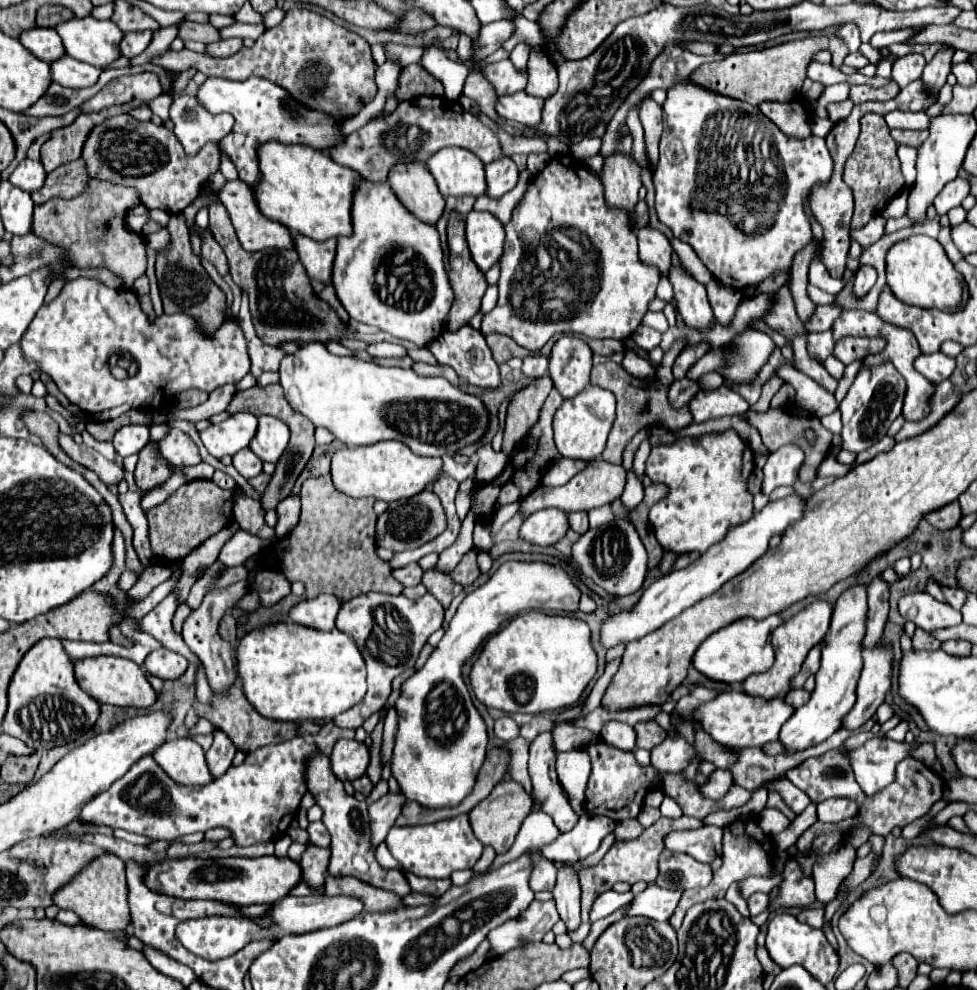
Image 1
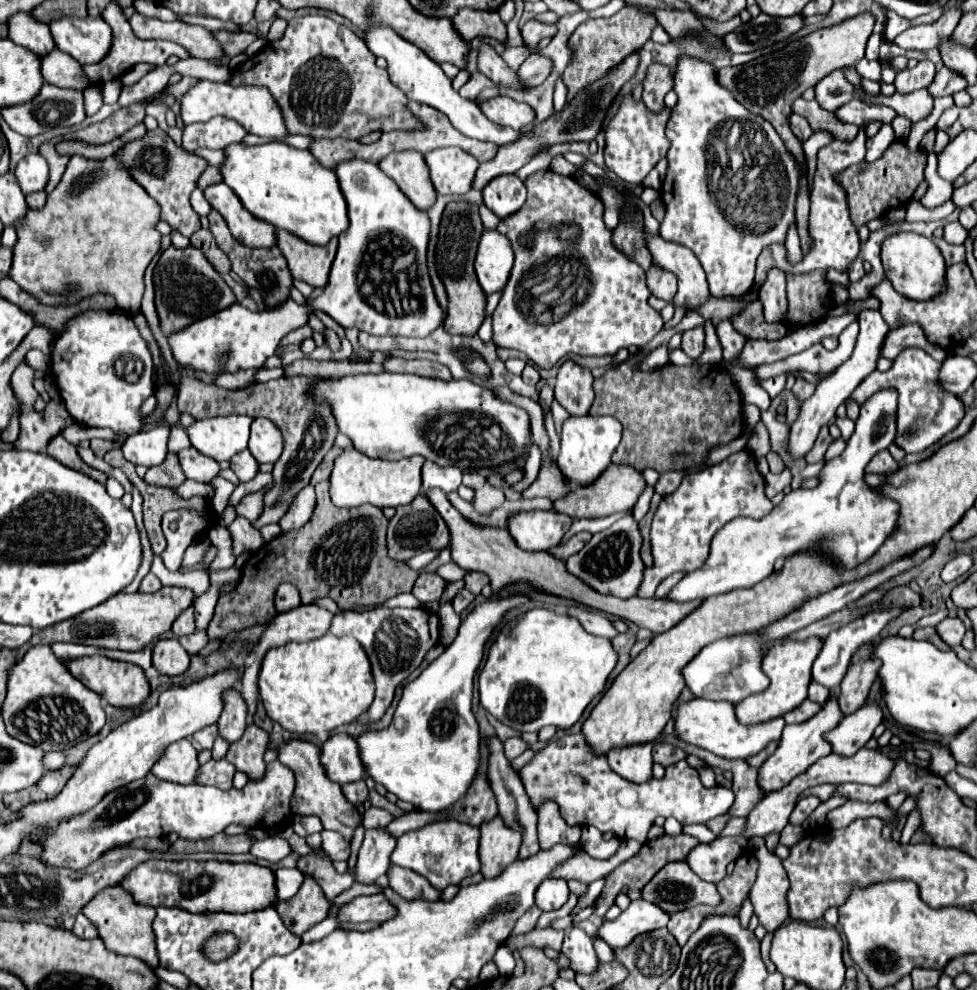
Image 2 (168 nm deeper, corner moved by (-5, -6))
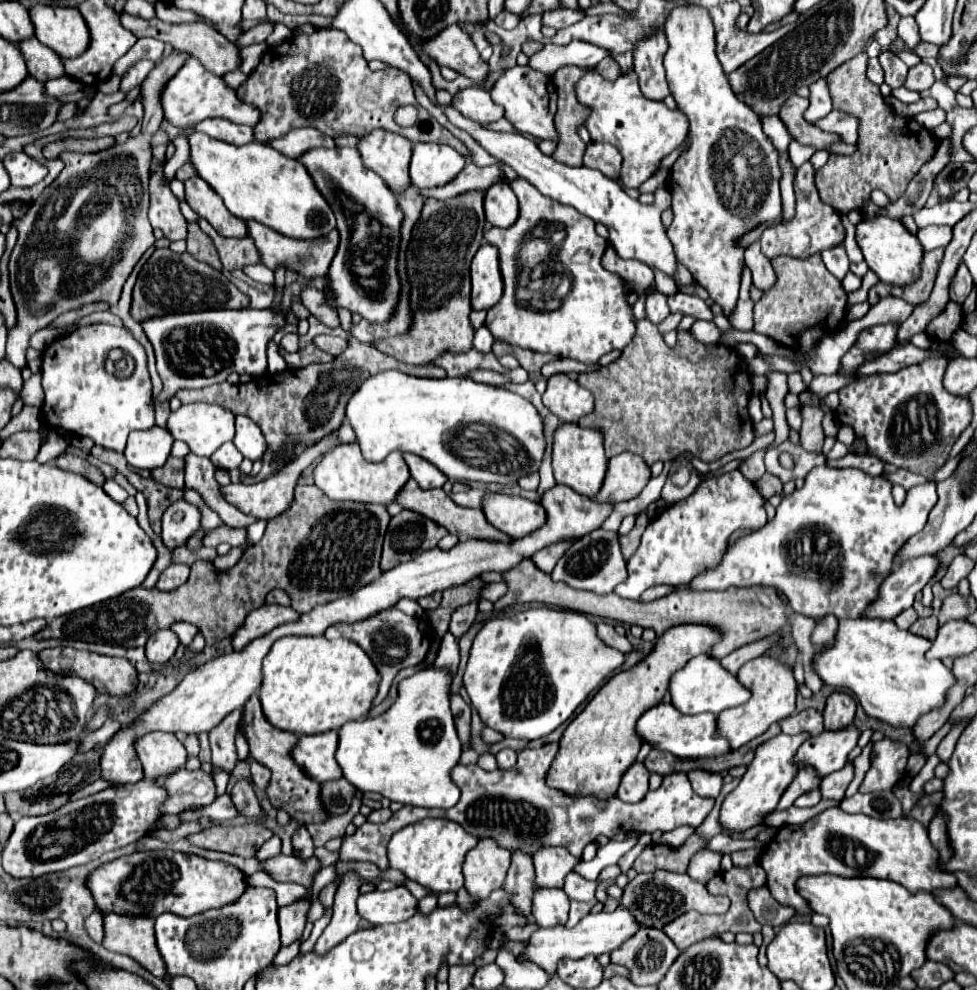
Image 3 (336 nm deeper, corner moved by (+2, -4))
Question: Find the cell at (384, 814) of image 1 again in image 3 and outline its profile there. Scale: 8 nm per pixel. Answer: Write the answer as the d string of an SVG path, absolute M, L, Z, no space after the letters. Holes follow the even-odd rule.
M348 873L342 877L342 885L336 891L334 899L334 915L330 925L324 929L324 933L318 937L314 945L314 953L324 955L338 943L342 943L348 935L352 935L360 925L360 915L356 911L356 899L360 889L360 877L356 873Z

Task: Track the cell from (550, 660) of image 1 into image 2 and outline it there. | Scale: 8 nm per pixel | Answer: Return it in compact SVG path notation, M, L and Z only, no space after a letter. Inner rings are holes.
M531 609L523 613L509 631L501 631L489 647L487 661L479 673L479 701L485 711L515 731L539 731L545 725L569 729L585 707L605 689L607 677L617 663L611 641L587 633L577 619L549 609Z

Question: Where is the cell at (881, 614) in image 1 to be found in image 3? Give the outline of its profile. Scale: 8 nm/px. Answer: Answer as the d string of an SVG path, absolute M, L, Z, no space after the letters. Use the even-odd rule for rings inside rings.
M832 693L828 697L826 709L824 709L824 729L828 731L840 731L854 723L856 703L846 693Z

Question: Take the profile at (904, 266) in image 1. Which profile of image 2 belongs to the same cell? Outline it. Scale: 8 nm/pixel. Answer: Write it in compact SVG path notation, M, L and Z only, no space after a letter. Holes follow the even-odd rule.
M917 233L891 235L891 239L885 239L885 243L881 247L881 261L885 267L887 279L907 299L931 301L945 293L945 287L947 287L945 257L931 239L917 235Z

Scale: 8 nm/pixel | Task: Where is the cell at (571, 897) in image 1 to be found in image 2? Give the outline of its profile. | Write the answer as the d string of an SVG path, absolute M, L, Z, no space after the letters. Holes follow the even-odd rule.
M567 929L563 949L571 961L571 969L577 973L591 973L597 969L597 955L593 951L593 939L583 929Z

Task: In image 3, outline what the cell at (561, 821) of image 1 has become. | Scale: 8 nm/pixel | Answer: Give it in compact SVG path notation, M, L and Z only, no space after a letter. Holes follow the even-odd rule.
M562 847L540 849L534 855L534 887L536 889L562 889L566 875L574 869L578 859L570 857Z

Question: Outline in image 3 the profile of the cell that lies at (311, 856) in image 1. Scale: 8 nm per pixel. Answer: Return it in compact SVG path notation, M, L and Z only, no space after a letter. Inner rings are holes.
M288 905L278 909L278 923L280 923L280 943L286 947L294 941L300 939L304 925L306 925L306 915L308 915L310 905Z

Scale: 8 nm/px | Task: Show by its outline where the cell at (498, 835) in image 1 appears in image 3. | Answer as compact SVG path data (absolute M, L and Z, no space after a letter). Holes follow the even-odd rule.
M480 839L464 861L466 891L476 899L490 897L492 891L504 885L508 867L510 867L510 853L494 845L494 841L490 839L486 841Z

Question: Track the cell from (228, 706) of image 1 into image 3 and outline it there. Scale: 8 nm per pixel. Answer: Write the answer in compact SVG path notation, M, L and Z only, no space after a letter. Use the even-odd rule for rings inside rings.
M238 781L232 789L232 803L236 807L236 811L240 815L246 815L248 819L262 819L262 809L258 805L258 799L254 795L254 789L252 789L252 783L248 781Z

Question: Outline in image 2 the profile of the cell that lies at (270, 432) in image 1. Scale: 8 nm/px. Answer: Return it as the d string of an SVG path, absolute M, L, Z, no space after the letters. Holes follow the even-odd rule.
M255 419L251 425L249 451L259 463L275 463L283 453L283 433L269 419Z

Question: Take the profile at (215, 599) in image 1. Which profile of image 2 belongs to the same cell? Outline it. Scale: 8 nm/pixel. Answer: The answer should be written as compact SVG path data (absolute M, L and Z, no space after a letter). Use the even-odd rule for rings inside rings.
M231 687L223 693L223 703L225 703L225 707L223 707L223 713L217 721L217 727L219 727L219 735L225 737L229 743L233 743L245 731L247 705L241 699L241 691L235 687Z

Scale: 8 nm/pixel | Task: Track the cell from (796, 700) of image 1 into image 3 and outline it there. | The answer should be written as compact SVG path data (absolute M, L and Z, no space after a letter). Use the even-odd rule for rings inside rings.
M806 709L802 713L790 715L788 719L780 721L782 733L786 735L798 735L798 733L808 733L810 737L816 737L824 731L822 727L822 715L814 709Z

